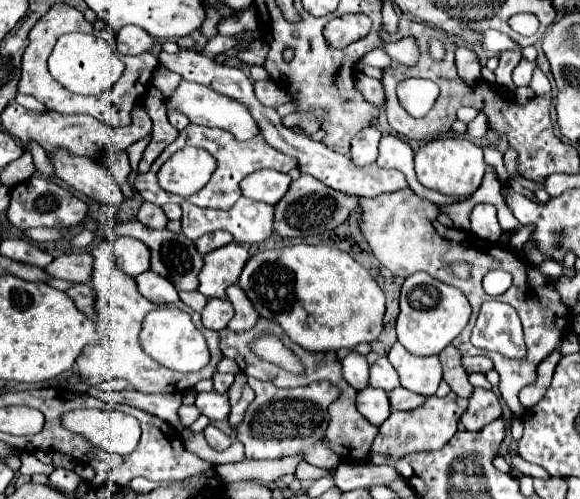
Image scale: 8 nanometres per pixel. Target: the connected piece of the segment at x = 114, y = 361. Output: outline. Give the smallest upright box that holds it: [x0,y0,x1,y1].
[77,241,223,393]

